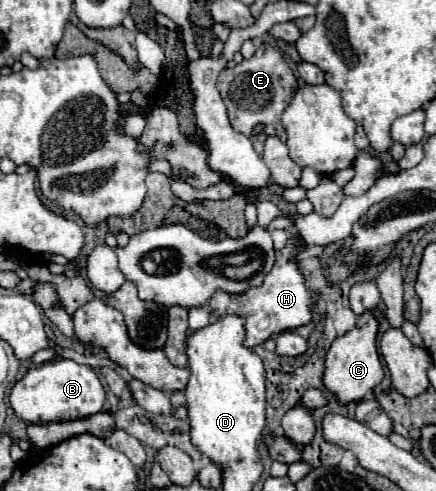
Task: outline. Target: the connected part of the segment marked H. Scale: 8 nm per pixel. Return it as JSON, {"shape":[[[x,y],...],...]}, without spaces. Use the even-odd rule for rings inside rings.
{"shape":[[[292,238],[280,252],[276,252],[276,264],[272,268],[270,274],[266,274],[264,284],[258,288],[250,288],[246,294],[238,294],[238,296],[230,296],[226,292],[216,292],[208,306],[210,306],[210,316],[212,318],[220,318],[220,316],[228,316],[228,314],[236,314],[236,316],[244,316],[246,324],[246,338],[244,338],[244,346],[246,348],[254,348],[258,344],[264,344],[264,340],[268,340],[272,334],[276,332],[286,332],[298,326],[304,326],[310,322],[312,318],[312,306],[316,304],[316,298],[310,296],[310,290],[304,284],[304,276],[298,270],[296,262],[290,262],[290,256],[294,256],[298,252],[298,244]]]}

